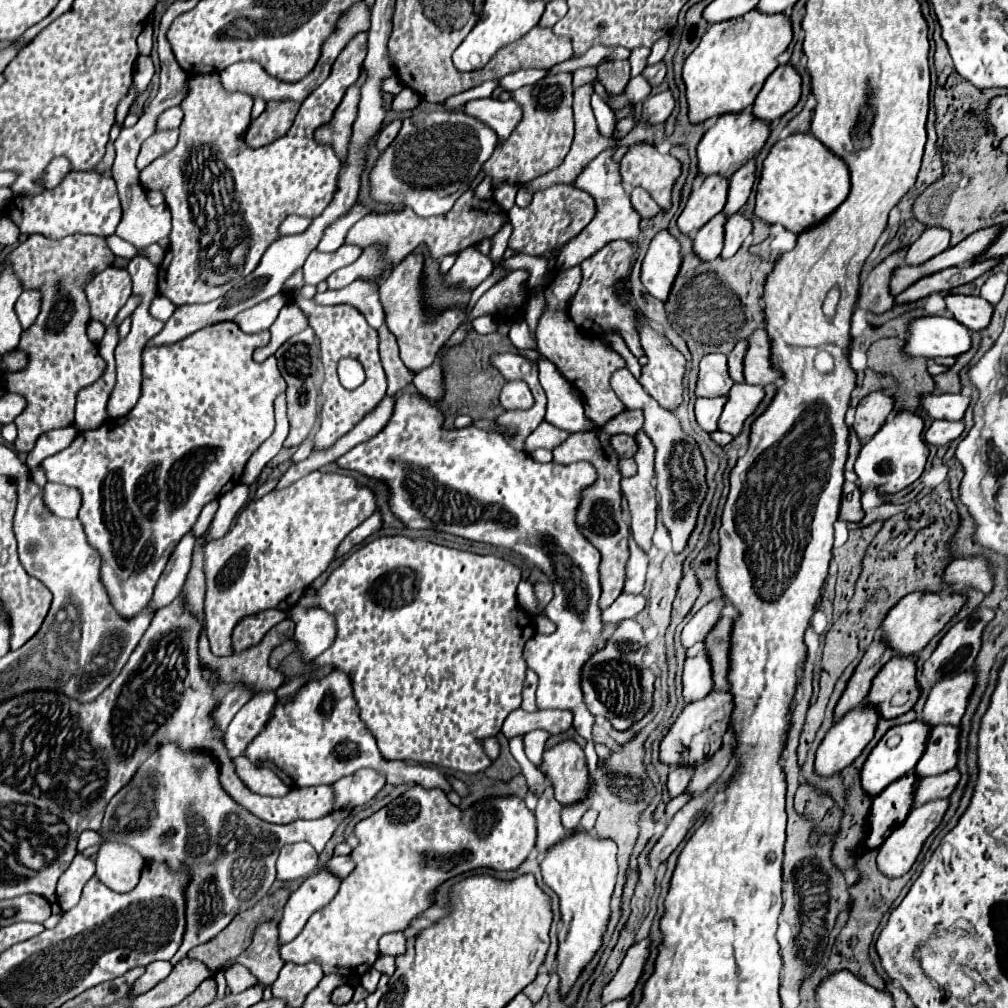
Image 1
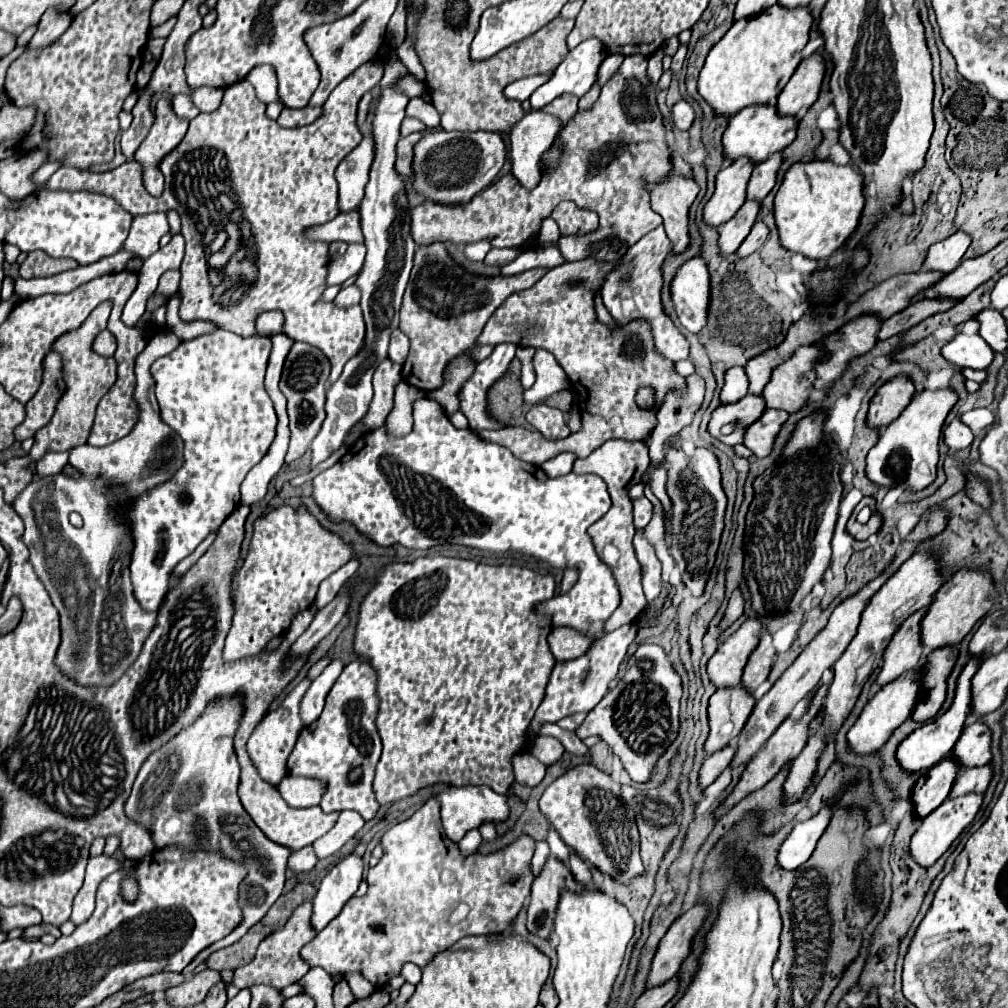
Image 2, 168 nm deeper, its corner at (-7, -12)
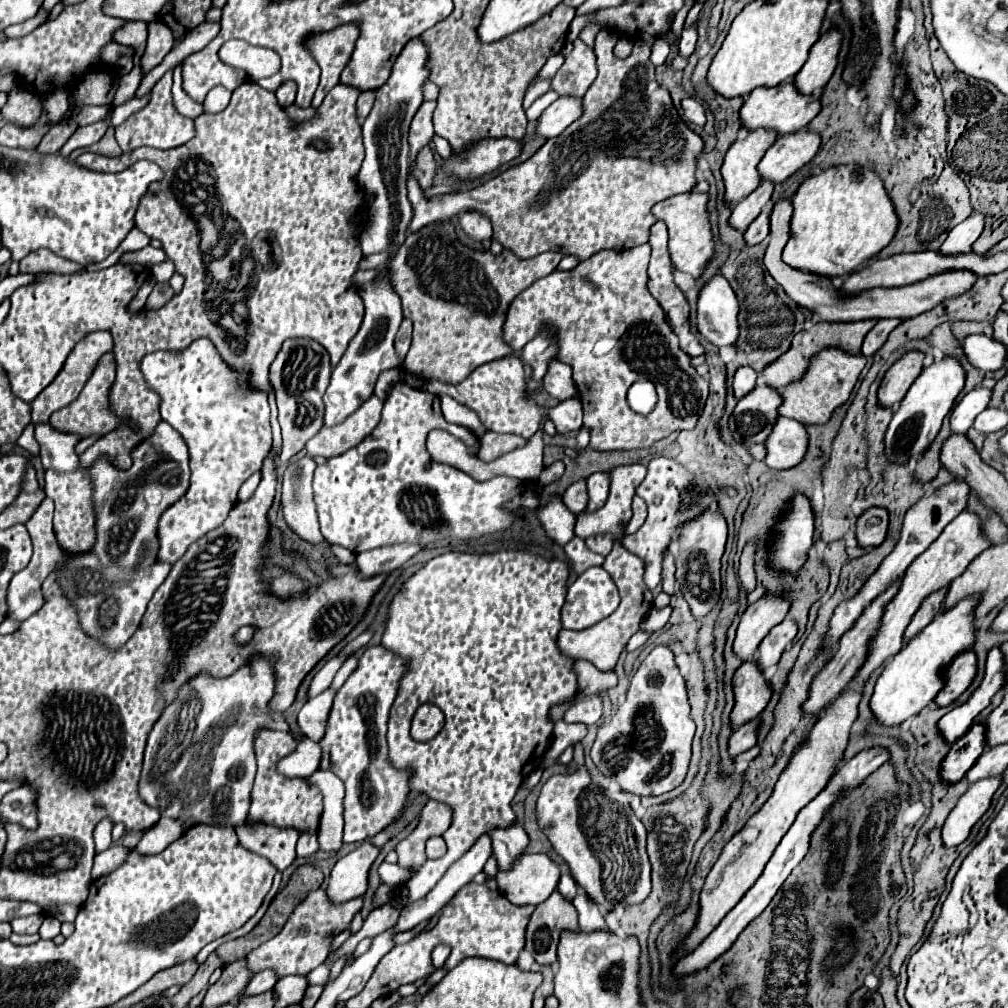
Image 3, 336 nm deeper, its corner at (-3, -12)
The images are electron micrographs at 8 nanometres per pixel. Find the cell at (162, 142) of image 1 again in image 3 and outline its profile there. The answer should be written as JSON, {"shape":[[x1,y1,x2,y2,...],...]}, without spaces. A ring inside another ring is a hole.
{"shape":[[171,70,163,74,163,78,153,86,153,92,151,92,151,100,149,104,139,110,135,116,131,116,123,126,119,126,115,130,115,136,117,136,117,142,121,146,123,152,131,152,135,148,141,148,141,146,151,146,151,148,159,148,159,150,169,150,169,148,175,148,175,146,181,146,185,144,187,140,191,140,195,128,193,128,193,120,187,118,187,116,181,116,175,106,173,106,173,98,171,98]]}

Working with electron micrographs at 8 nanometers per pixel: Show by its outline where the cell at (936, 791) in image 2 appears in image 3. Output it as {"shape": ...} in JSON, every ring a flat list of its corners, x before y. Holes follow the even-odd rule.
{"shape":[[983,722,971,726,965,736,961,736,955,744,951,744,949,754,943,758,943,764,939,768,939,778,945,784,959,782,965,772,975,764,975,760,981,756,985,744,983,744]]}

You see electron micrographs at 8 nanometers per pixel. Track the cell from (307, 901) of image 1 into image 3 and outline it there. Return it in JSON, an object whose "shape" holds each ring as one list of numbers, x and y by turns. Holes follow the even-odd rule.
{"shape":[[363,842,359,848,337,860,327,882,327,898,331,904,343,904,363,896,367,890,367,872,377,854,379,848]]}

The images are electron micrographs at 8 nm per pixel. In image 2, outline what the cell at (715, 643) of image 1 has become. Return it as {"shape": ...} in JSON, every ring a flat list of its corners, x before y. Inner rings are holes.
{"shape":[[767,632,767,634,761,636,759,646,753,650,753,654,751,654,751,658,749,658,747,666,745,666,745,672,743,672,741,684,749,692,755,692,757,686,767,680,767,676,771,672,773,656,775,656,775,648,773,648,773,642,771,642,771,634]]}

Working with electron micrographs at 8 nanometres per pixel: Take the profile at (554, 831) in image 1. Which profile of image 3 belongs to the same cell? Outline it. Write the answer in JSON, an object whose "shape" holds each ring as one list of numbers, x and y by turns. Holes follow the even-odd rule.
{"shape":[[559,890,545,902,535,906,525,932,525,950,533,954,539,964,553,964,557,960,557,942,563,928,577,930,577,910]]}

